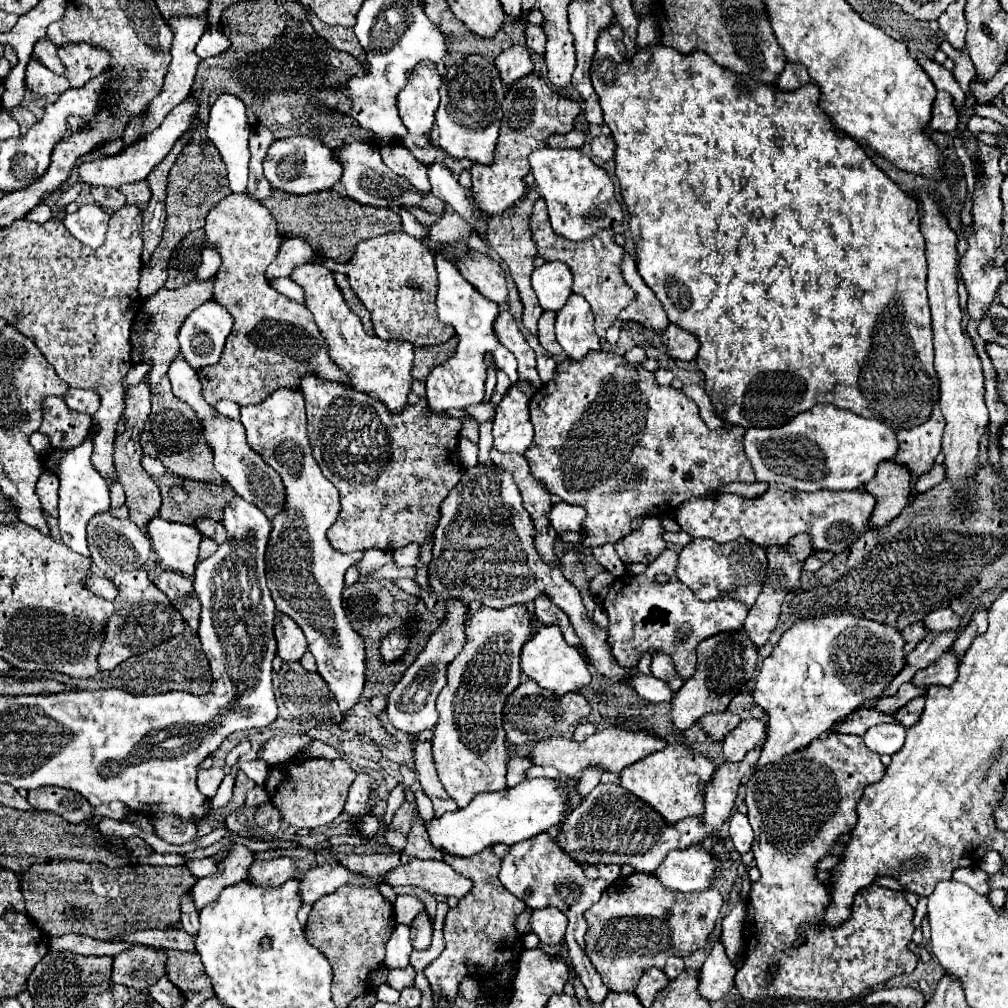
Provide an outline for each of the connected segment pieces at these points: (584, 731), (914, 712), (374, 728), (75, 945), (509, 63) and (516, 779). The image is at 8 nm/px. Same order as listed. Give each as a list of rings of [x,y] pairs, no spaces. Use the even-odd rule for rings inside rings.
[[[582,722],[582,724],[578,724],[578,728],[576,728],[576,732],[574,732],[574,736],[572,736],[572,740],[576,740],[576,742],[582,742],[584,738],[588,738],[588,736],[592,736],[596,732],[596,728],[594,728],[594,724],[590,724],[590,722]]]
[[[918,696],[918,698],[914,698],[914,700],[910,700],[904,708],[900,708],[900,712],[896,712],[896,720],[904,726],[904,728],[910,728],[910,726],[914,726],[918,720],[920,720],[920,714],[922,714],[922,710],[924,710],[924,696]]]
[[[356,704],[352,710],[348,710],[348,714],[344,716],[344,720],[350,722],[352,728],[356,728],[358,734],[368,736],[372,742],[376,744],[384,744],[390,746],[394,744],[394,738],[388,734],[388,730],[382,726],[382,722],[378,720],[376,714],[372,714],[364,704]]]
[[[66,934],[66,936],[58,936],[58,938],[50,938],[48,948],[50,950],[60,950],[60,952],[76,952],[76,954],[110,954],[116,956],[122,950],[128,950],[132,944],[126,942],[98,942],[86,936],[78,936],[78,934]]]
[[[510,46],[506,48],[496,60],[494,60],[498,72],[500,72],[500,78],[506,86],[512,86],[516,80],[528,76],[534,68],[532,60],[530,60],[530,54],[526,48],[522,46]]]
[[[514,756],[514,758],[510,758],[510,762],[508,762],[508,782],[506,782],[506,786],[512,788],[512,786],[520,784],[522,780],[526,780],[526,772],[528,772],[530,766],[532,766],[532,762],[530,762],[528,756]]]

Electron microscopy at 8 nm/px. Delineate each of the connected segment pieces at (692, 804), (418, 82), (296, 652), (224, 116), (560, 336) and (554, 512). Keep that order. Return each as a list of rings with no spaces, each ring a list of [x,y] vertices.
[[[680,744],[680,748],[662,748],[644,760],[632,764],[632,768],[624,768],[620,772],[620,786],[644,800],[650,808],[654,808],[668,824],[676,824],[688,816],[704,814],[704,790],[708,780],[712,780],[716,766],[702,754],[690,754],[688,746]]]
[[[424,62],[412,76],[408,78],[406,88],[398,96],[398,110],[400,110],[400,120],[408,128],[408,134],[402,138],[404,148],[408,148],[410,153],[425,165],[433,163],[437,156],[438,148],[430,142],[430,132],[434,126],[434,112],[438,108],[438,88],[442,84],[442,78],[436,72],[436,64]]]
[[[278,616],[276,620],[276,642],[278,642],[278,656],[282,662],[298,662],[308,652],[308,642],[304,632],[300,632],[300,626],[294,620],[288,620],[288,616]]]
[[[220,94],[210,110],[210,120],[208,120],[208,138],[214,142],[218,152],[222,154],[222,160],[226,164],[227,177],[232,192],[244,193],[248,183],[250,150],[248,150],[248,136],[250,136],[250,126],[246,120],[246,108],[244,102],[238,100],[232,94]]]
[[[572,294],[568,304],[556,316],[556,340],[570,360],[582,360],[590,350],[600,350],[594,332],[594,316],[590,304]]]
[[[556,502],[556,504],[552,504],[552,508],[548,512],[548,520],[558,534],[568,532],[568,530],[578,532],[580,524],[584,522],[584,508],[572,506],[566,502]]]

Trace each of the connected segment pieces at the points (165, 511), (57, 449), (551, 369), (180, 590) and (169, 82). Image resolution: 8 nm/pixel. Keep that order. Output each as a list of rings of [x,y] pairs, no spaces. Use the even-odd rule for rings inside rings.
[[[168,472],[162,476],[156,476],[154,482],[158,484],[160,496],[162,496],[160,518],[170,522],[180,522],[180,524],[194,524],[198,518],[214,518],[220,522],[224,514],[224,504],[236,498],[236,492],[232,492],[228,484],[218,484],[218,486],[198,484],[194,480],[184,480]],[[172,486],[182,486],[186,490],[188,496],[182,504],[176,504],[170,498]]]
[[[48,396],[42,410],[40,432],[50,438],[50,450],[42,454],[42,466],[48,472],[56,472],[58,454],[80,446],[90,436],[92,418],[88,414],[70,410],[58,396]]]
[[[542,354],[536,356],[536,360],[538,360],[538,374],[540,374],[542,382],[544,382],[544,384],[550,382],[550,380],[556,376],[556,368],[558,368],[556,360],[550,358],[550,356],[542,356]]]
[[[156,572],[152,582],[168,596],[168,600],[172,602],[172,606],[184,616],[184,620],[188,622],[188,626],[192,628],[192,632],[198,630],[200,624],[200,600],[194,592],[192,580],[188,580],[186,576],[180,576],[178,572]]]
[[[208,10],[202,14],[202,16],[172,16],[166,20],[166,24],[172,28],[174,32],[174,42],[172,42],[172,62],[168,66],[168,72],[166,72],[166,78],[164,78],[164,88],[162,92],[150,102],[148,106],[148,112],[140,118],[134,118],[130,122],[130,126],[126,128],[126,134],[124,134],[124,144],[132,144],[138,134],[148,134],[152,132],[154,128],[158,128],[162,124],[162,120],[168,116],[168,112],[178,106],[184,98],[188,98],[190,94],[190,88],[192,88],[192,80],[194,80],[194,74],[196,74],[196,66],[200,62],[200,58],[196,56],[194,52],[194,46],[198,44],[200,36],[204,34],[206,26],[208,26]]]

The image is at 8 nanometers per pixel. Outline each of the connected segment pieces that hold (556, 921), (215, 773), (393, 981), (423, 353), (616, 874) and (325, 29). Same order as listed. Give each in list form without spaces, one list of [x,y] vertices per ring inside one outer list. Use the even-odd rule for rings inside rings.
[[[546,906],[540,910],[534,910],[530,916],[530,928],[540,938],[542,944],[556,946],[562,942],[566,934],[566,916],[556,906]]]
[[[222,768],[200,770],[200,772],[198,772],[198,790],[204,792],[204,796],[214,798],[214,794],[216,794],[222,778],[224,778],[224,770],[222,770]]]
[[[406,966],[406,968],[396,968],[396,970],[390,970],[388,972],[388,984],[392,988],[408,988],[412,982],[412,966]]]
[[[456,338],[440,344],[440,346],[422,346],[414,348],[414,362],[412,362],[412,376],[418,380],[426,380],[428,374],[448,360],[456,350]]]
[[[594,864],[598,868],[598,876],[608,880],[608,882],[614,882],[620,878],[620,866],[618,864]]]
[[[306,12],[306,16],[308,16],[310,24],[314,26],[314,32],[316,32],[320,38],[328,40],[332,46],[336,46],[338,50],[344,50],[344,52],[348,52],[348,54],[352,54],[352,56],[364,54],[364,50],[362,50],[362,46],[360,46],[360,42],[358,42],[358,38],[356,38],[356,34],[354,34],[352,28],[322,24],[322,22],[316,18],[314,12]]]

